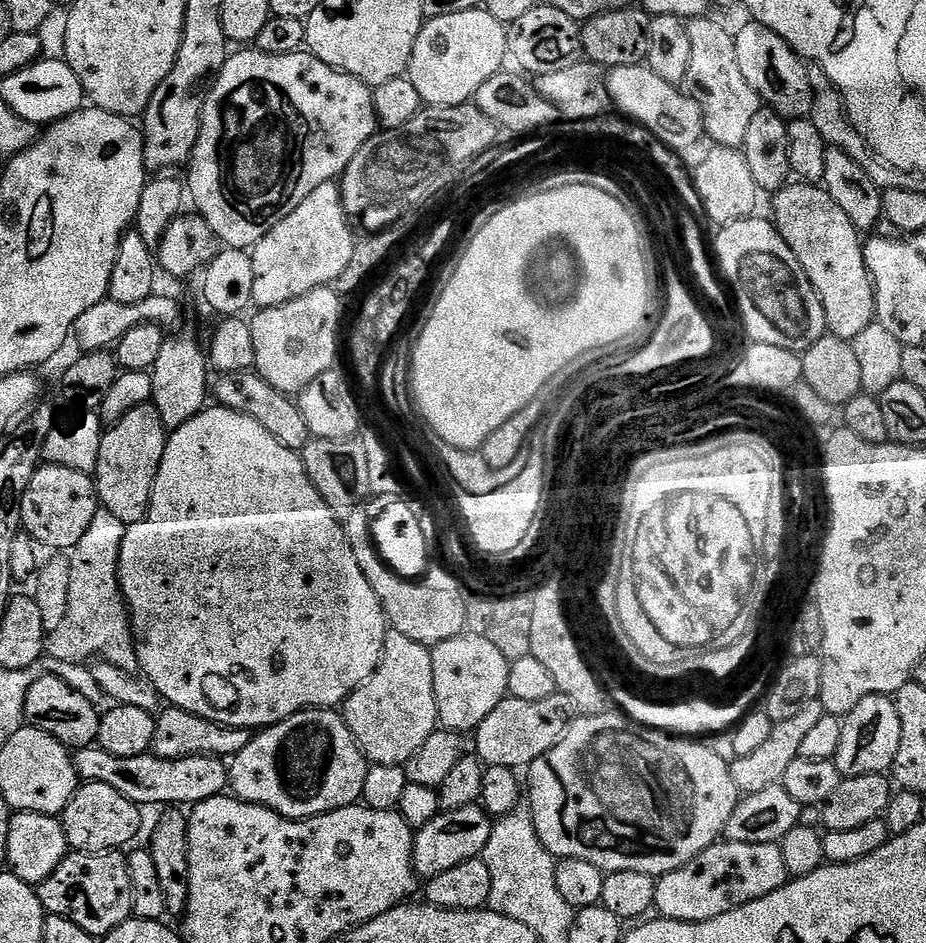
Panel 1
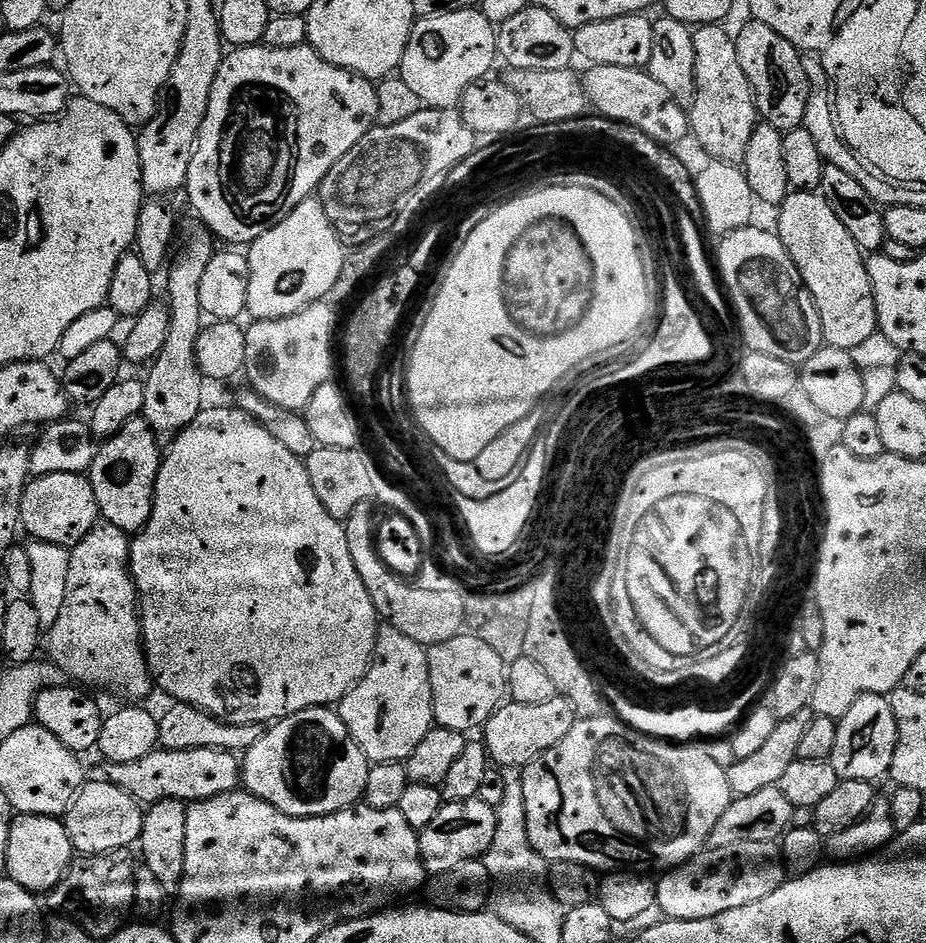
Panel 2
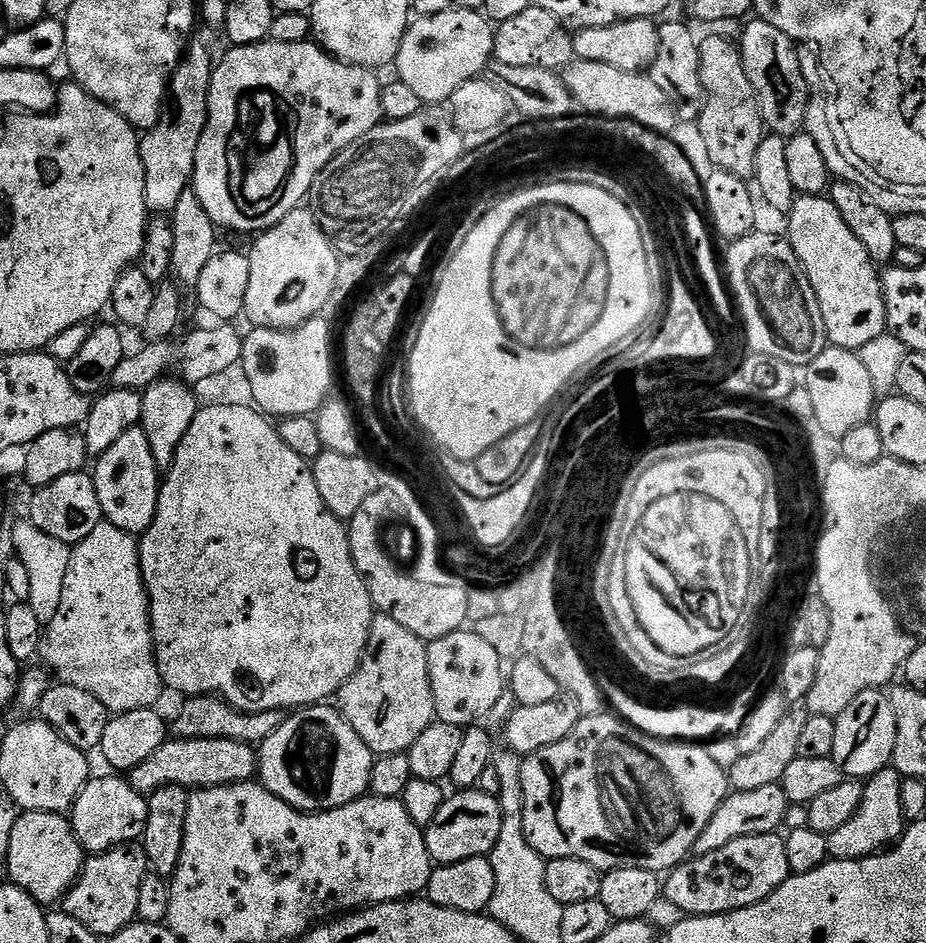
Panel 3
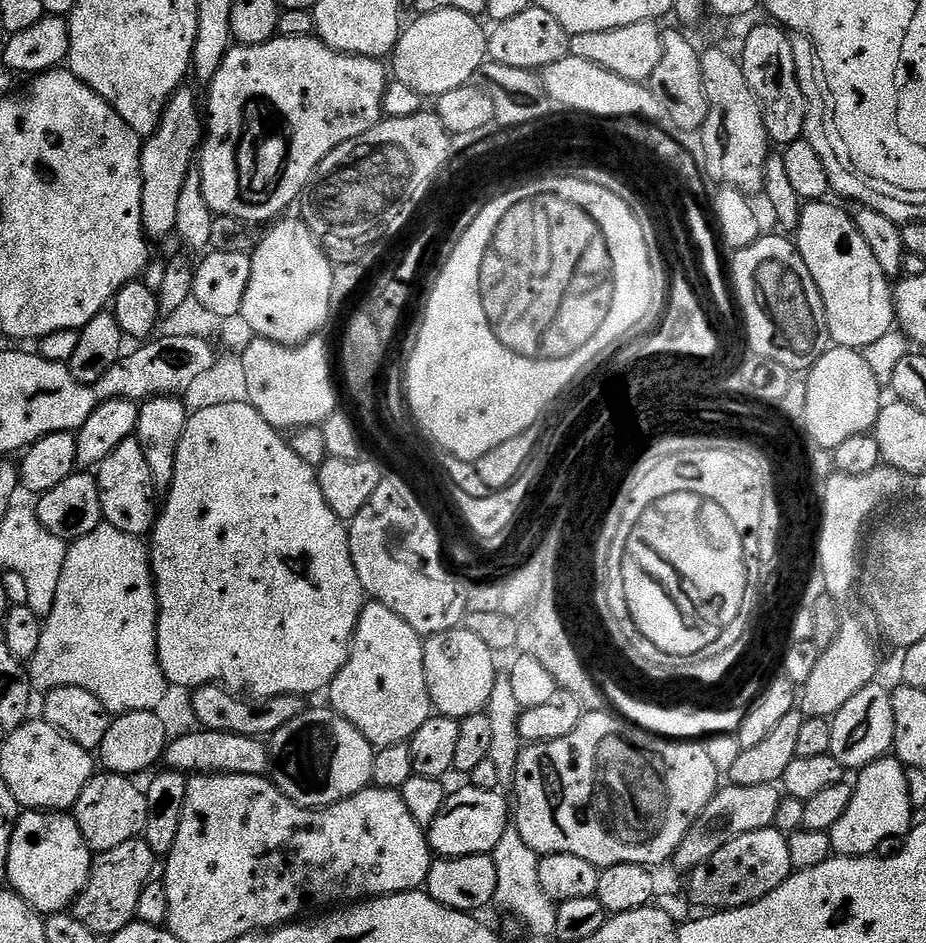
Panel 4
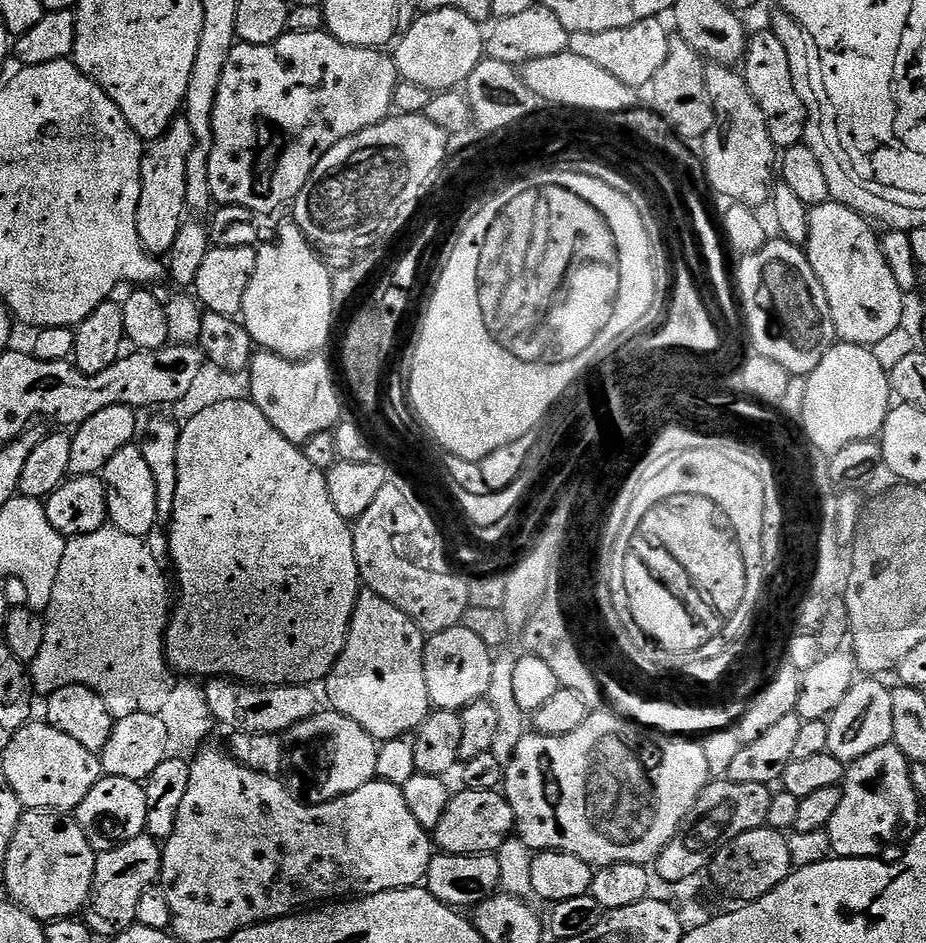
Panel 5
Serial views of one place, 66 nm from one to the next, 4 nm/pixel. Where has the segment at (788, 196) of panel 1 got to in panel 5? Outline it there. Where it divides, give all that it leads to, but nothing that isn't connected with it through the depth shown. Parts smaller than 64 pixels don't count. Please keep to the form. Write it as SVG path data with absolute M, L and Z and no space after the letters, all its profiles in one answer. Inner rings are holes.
M835 202L819 204L808 213L806 255L812 273L816 275L816 284L822 293L823 303L826 305L826 316L830 321L831 331L833 328L840 335L837 337L845 344L873 346L905 323L903 322L905 293L901 292L898 282L894 282L894 274L880 250L877 233L872 233L868 227L870 227L869 221L859 212L847 208L845 204Z

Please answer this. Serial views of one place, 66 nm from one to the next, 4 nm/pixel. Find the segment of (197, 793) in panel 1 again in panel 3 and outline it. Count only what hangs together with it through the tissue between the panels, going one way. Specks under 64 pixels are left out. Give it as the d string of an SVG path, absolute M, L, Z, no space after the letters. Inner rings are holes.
M169 738L165 740L154 754L142 766L134 766L132 771L127 773L126 779L134 790L150 794L167 784L176 784L179 788L189 790L199 790L201 788L217 788L227 784L246 784L255 781L258 776L258 752L253 745L243 744L240 740L230 738L190 738L181 740L179 738Z

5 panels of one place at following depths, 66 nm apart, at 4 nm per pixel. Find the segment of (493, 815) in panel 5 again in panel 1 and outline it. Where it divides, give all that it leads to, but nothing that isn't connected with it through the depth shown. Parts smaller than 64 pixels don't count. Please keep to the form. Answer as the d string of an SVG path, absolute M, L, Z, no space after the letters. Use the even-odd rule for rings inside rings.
M476 804L462 806L462 810L441 811L434 822L426 822L415 833L412 841L412 869L417 877L430 881L446 870L454 870L454 866L462 866L462 862L483 857L493 823L493 817Z

